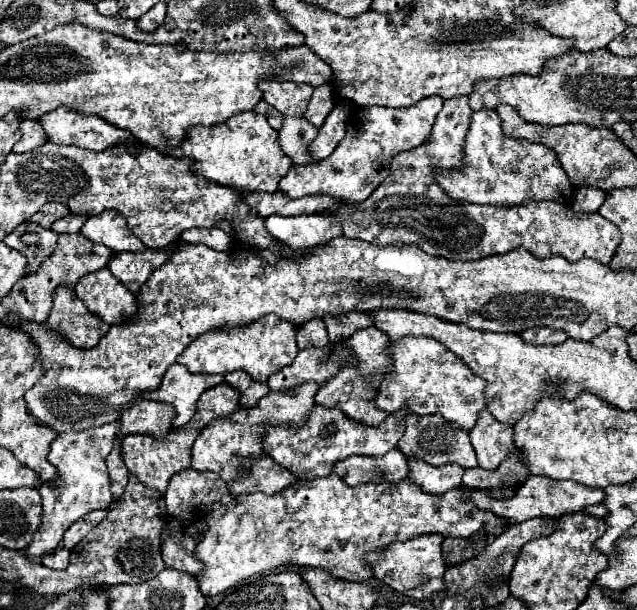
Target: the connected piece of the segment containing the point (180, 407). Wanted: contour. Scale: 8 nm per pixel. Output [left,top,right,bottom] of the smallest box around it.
[145,364,223,428]

